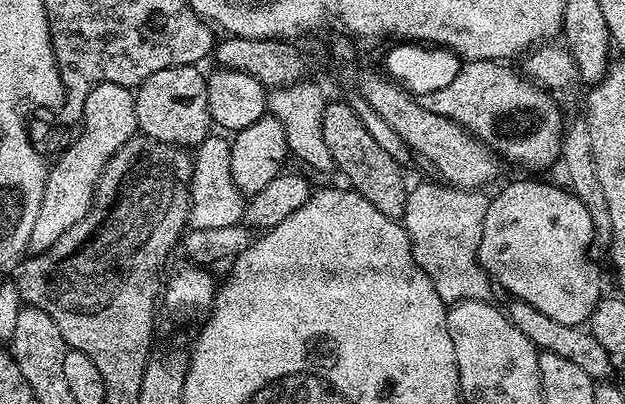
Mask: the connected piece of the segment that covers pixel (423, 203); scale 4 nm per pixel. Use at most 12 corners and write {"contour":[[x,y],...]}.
{"contour":[[412,184],[401,224],[444,305],[490,302],[488,194]]}

